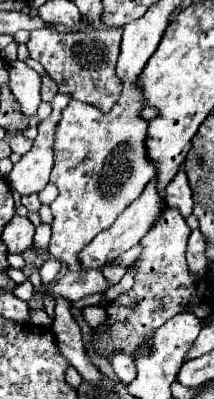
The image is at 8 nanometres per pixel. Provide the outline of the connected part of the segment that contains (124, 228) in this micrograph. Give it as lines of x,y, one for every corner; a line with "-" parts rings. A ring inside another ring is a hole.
157,175
153,177
153,181
149,181
149,185
145,187
145,191
141,193
141,197
137,201
133,201
133,205
129,205
129,209
125,209
119,219
103,233
99,233
89,247
85,247
79,253
79,261
85,269
101,269
107,261
117,259
121,253
125,253
127,249
131,249
135,243
139,243
143,239
145,233
149,233
153,229
153,223
157,221
157,215
161,215
161,207
167,207
163,193
157,191

